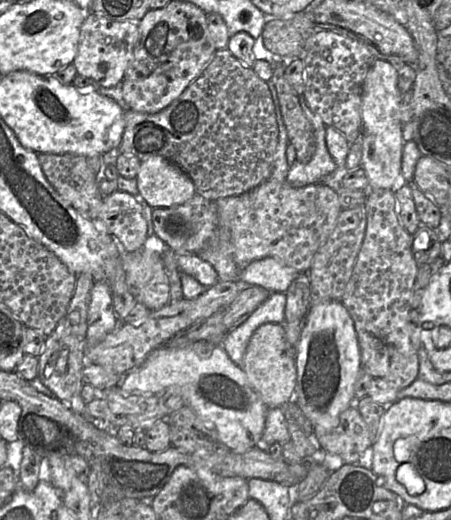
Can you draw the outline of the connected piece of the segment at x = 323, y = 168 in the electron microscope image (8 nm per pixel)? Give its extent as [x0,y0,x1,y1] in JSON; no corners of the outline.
[287,95,338,187]

